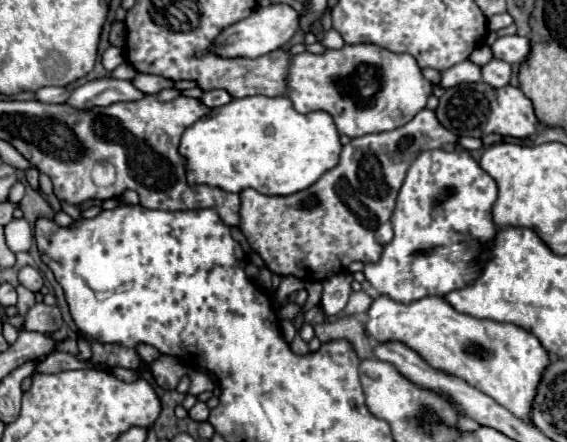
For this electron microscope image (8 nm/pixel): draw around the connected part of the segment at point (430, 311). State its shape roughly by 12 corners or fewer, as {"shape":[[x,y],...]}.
{"shape":[[377,296],[365,332],[399,340],[523,420],[549,364],[515,324],[441,296]]}

